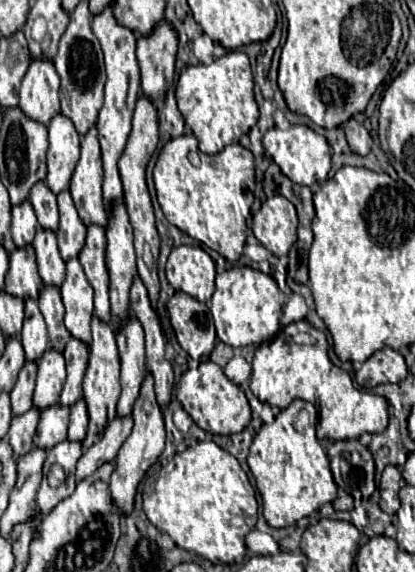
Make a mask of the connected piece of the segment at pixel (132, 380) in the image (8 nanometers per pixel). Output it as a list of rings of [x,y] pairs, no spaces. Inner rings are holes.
[[[130,315],[128,323],[118,331],[118,353],[122,363],[122,393],[118,399],[116,415],[118,417],[130,417],[132,405],[140,393],[140,385],[146,377],[146,361],[144,361],[144,331],[142,325],[136,321],[134,315]]]

